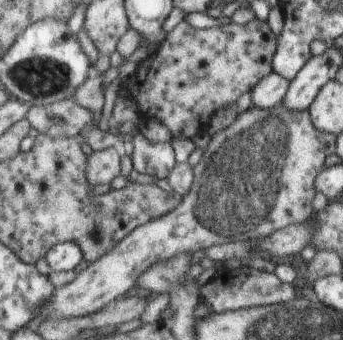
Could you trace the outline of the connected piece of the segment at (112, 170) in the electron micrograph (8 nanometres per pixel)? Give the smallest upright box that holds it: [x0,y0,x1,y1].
[88,147,121,187]

